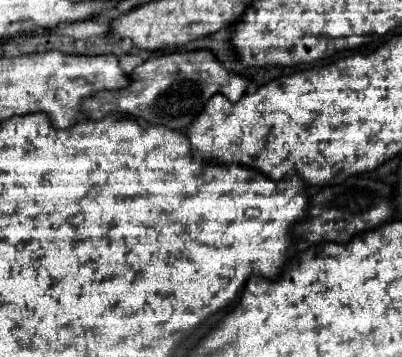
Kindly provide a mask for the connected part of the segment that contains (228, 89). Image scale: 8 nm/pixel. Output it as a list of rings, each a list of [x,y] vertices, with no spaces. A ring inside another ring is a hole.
[[[198,49],[186,53],[166,53],[144,61],[132,73],[132,85],[118,91],[100,91],[98,95],[84,101],[84,115],[88,119],[102,119],[106,113],[126,113],[148,123],[166,125],[170,129],[186,131],[204,105],[216,93],[222,93],[232,103],[238,101],[250,83],[250,77],[226,71],[226,67],[216,59],[212,51]]]

